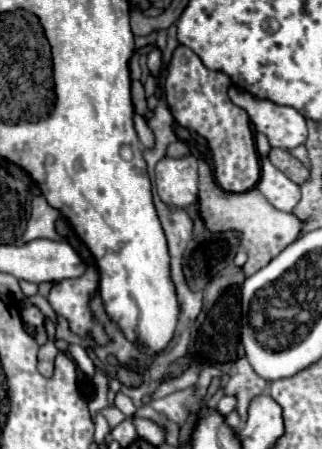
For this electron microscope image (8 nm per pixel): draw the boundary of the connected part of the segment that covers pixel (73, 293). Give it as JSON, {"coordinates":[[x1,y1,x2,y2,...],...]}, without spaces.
{"coordinates":[[87,265,82,277,64,279,64,281,54,283,48,295,48,303,52,305,56,315,62,315,70,321,70,329,76,335,86,335,88,331,92,331,98,343,106,343,106,335,100,329,100,325,92,321,92,313,88,307,88,301,96,293,98,285,98,270]]}

